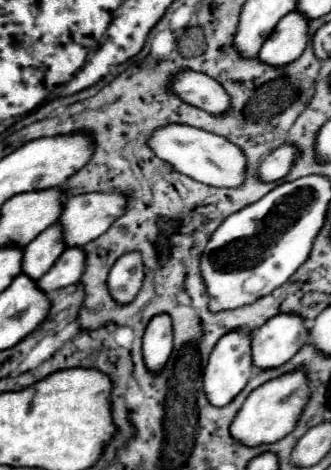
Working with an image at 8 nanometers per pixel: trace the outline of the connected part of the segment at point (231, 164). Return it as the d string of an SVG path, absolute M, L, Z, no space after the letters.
M168 125L164 129L158 129L152 135L150 145L160 159L168 161L176 171L200 183L222 187L222 189L238 189L246 181L246 157L242 149L232 141L228 141L226 137L208 133L190 125Z

